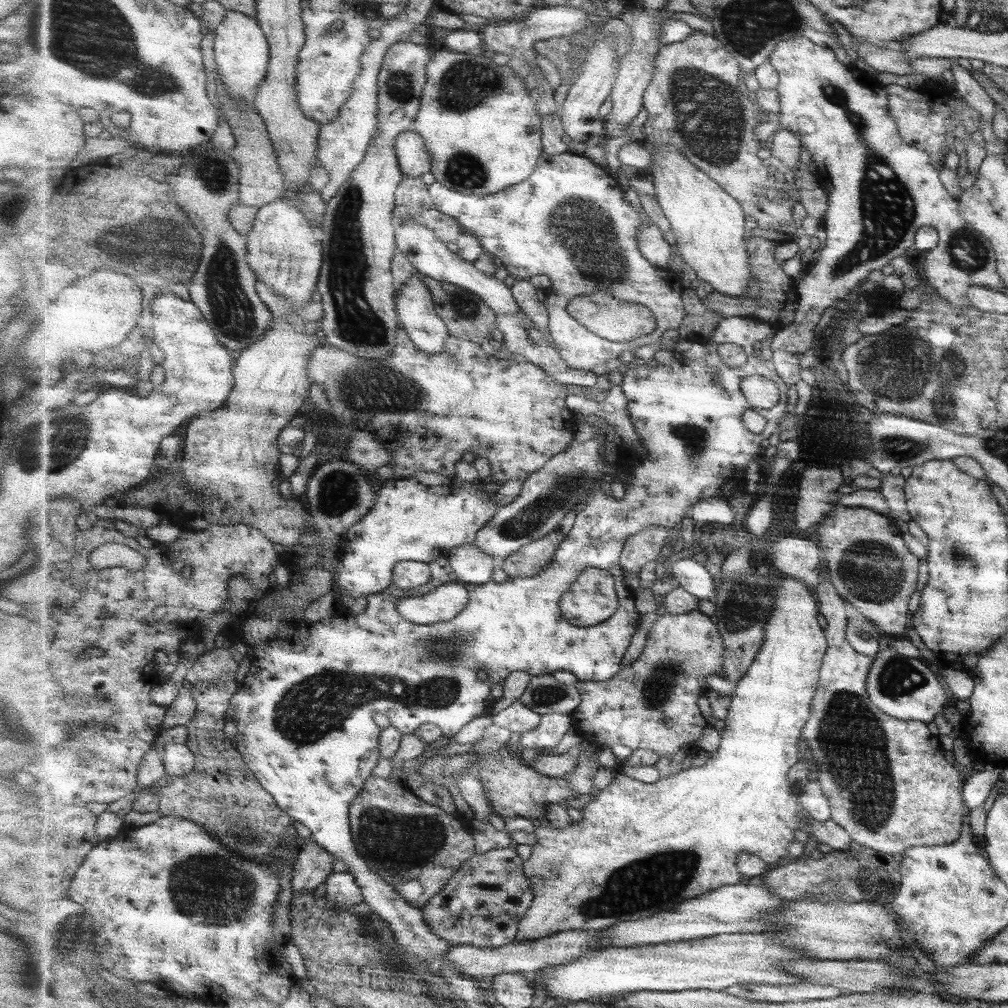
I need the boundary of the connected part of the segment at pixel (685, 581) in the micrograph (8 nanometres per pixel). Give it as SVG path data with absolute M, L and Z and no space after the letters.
M685 558L667 565L680 588L700 599L713 600L715 597L715 580L704 564L695 558Z

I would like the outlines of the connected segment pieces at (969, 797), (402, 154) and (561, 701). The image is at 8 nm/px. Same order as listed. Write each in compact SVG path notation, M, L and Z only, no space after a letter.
M983 763L981 770L971 773L963 782L966 808L982 806L996 780L1000 779L1003 764Z
M414 130L404 132L396 138L396 153L406 177L420 177L422 174L431 173L432 154L425 139Z
M553 675L532 676L520 698L540 715L558 712L570 714L581 704L582 694L575 684L561 684Z

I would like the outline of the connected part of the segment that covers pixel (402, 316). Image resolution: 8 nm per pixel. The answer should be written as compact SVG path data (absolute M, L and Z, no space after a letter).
M415 273L404 285L398 287L396 296L397 315L399 323L409 333L412 341L427 354L439 354L450 337L448 326L437 313L432 292L428 284Z

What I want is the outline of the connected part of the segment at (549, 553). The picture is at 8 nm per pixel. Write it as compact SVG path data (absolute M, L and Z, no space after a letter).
M565 529L539 538L523 546L517 553L509 556L503 563L502 569L511 578L527 578L541 575L555 559L557 549L565 541Z

